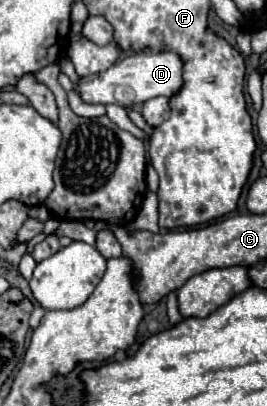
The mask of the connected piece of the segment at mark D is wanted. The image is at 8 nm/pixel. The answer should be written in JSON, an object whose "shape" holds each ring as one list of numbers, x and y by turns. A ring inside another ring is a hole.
{"shape":[[168,50,162,52,138,52,132,56,126,56,122,62,116,62,106,72,92,74,86,78,80,78,78,92,86,102,92,104,118,104,118,106,132,106,142,104,156,96,168,96,172,98,184,84,184,60]]}

